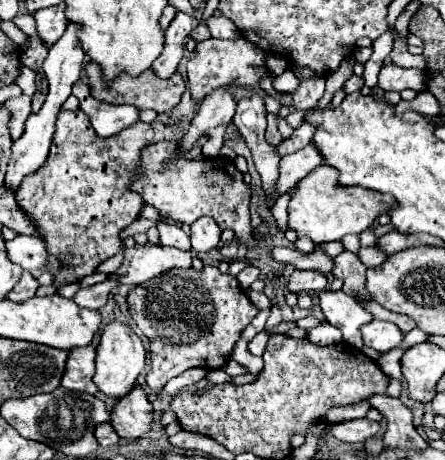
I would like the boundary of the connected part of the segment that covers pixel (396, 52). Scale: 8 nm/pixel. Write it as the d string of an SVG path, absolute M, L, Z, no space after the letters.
M393 31L395 35L395 47L393 47L393 63L395 65L401 65L401 67L419 67L419 69L425 69L425 57L417 57L417 55L411 55L407 51L407 41L405 39L397 39L397 33Z

